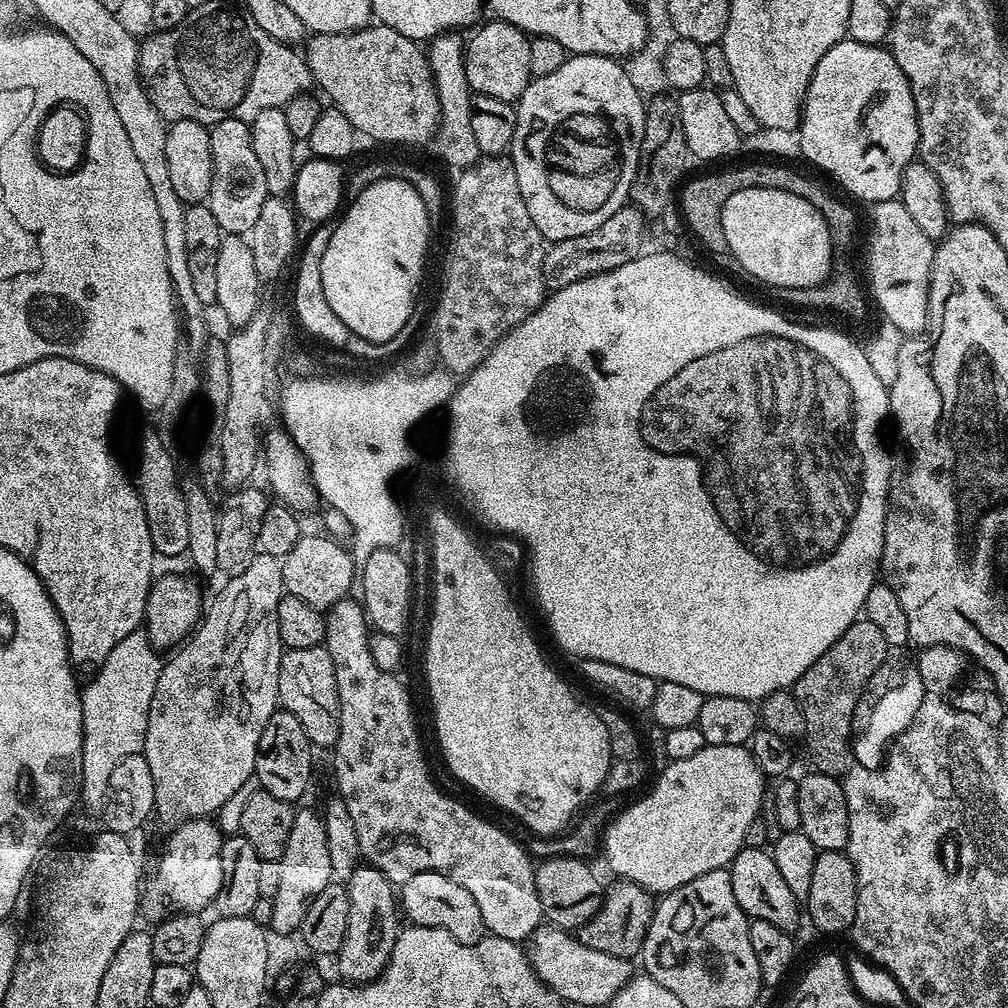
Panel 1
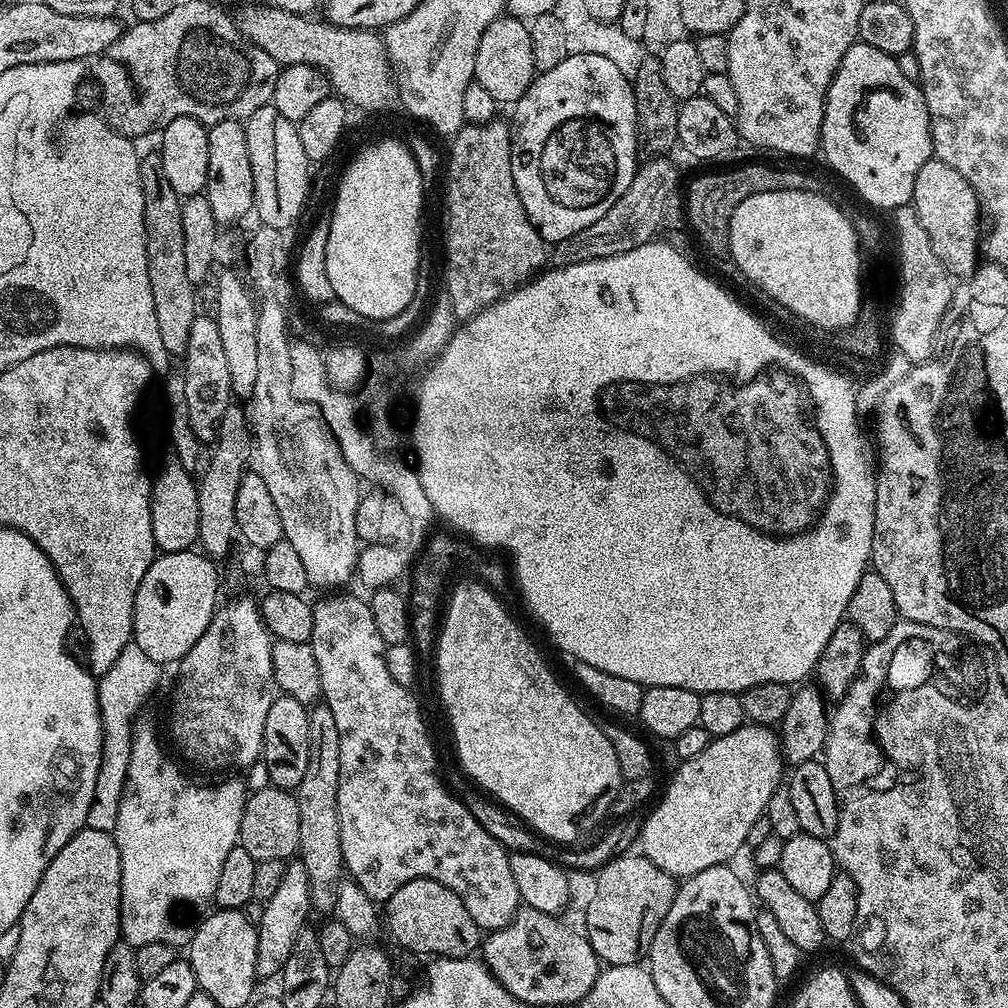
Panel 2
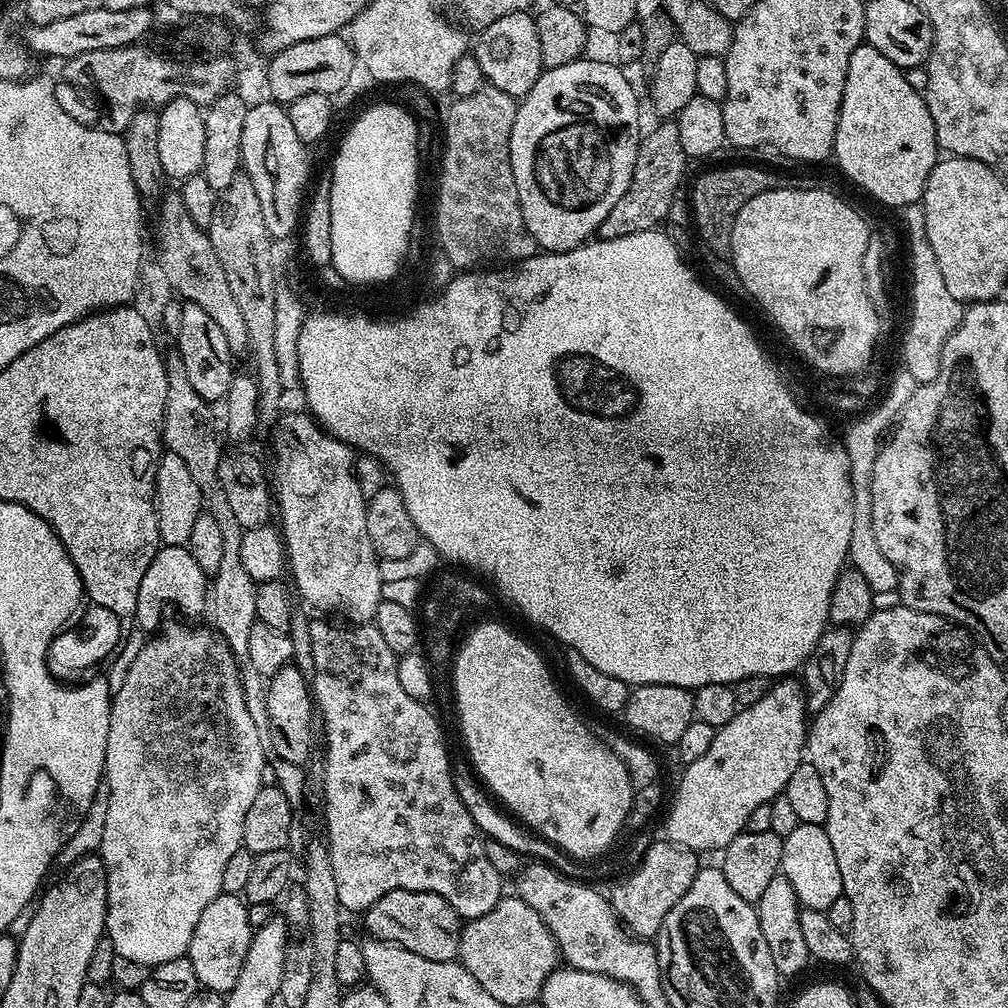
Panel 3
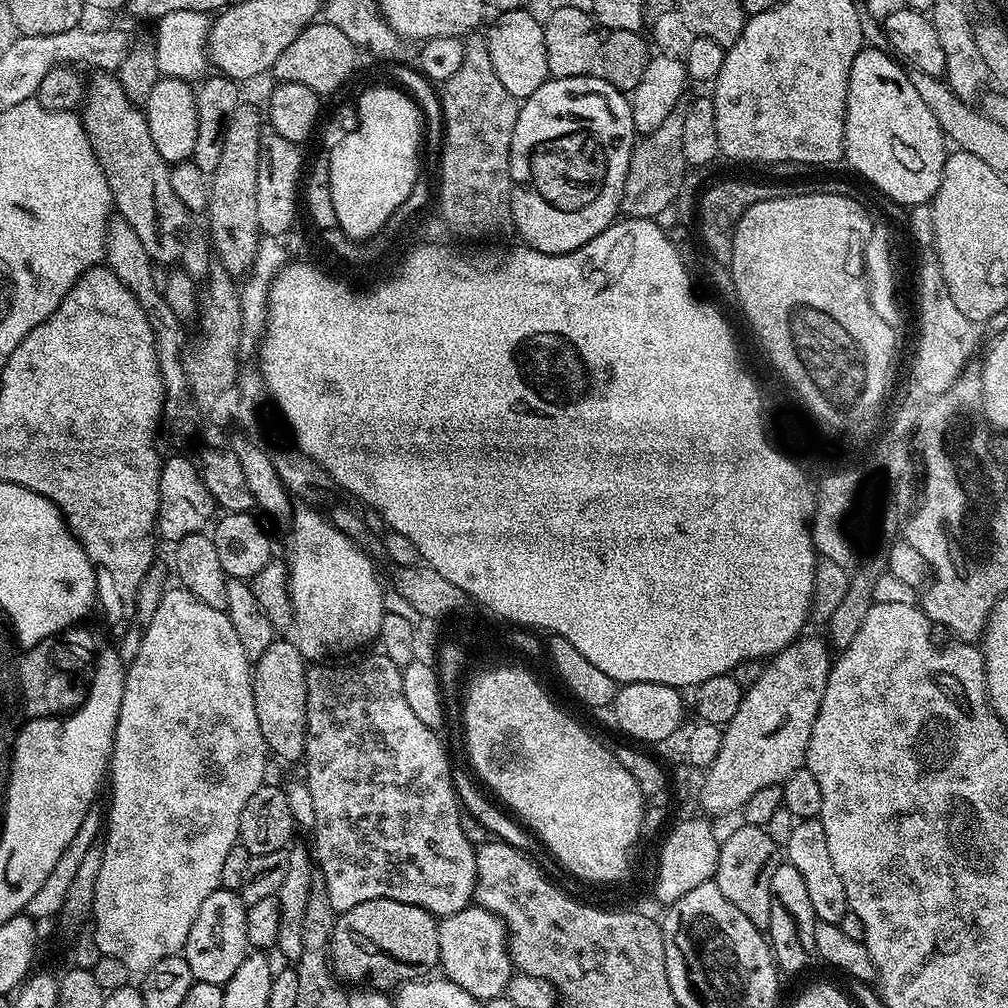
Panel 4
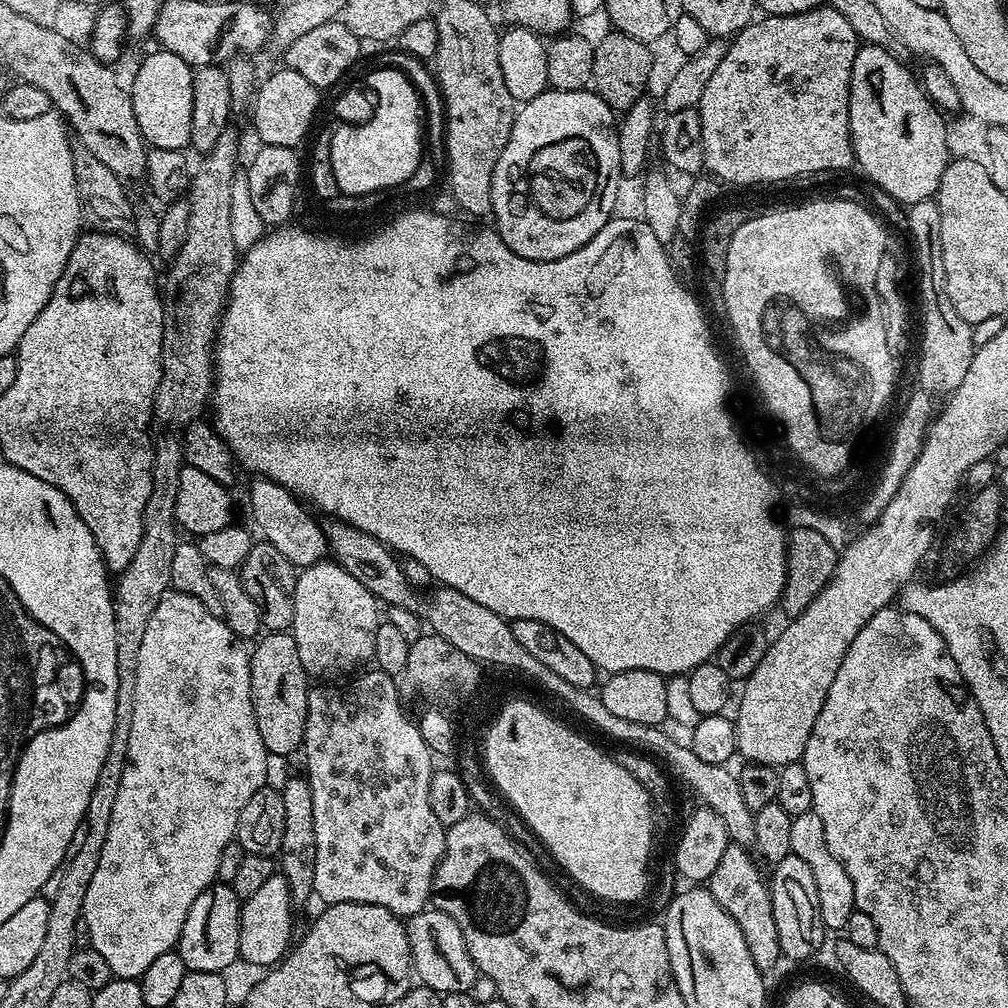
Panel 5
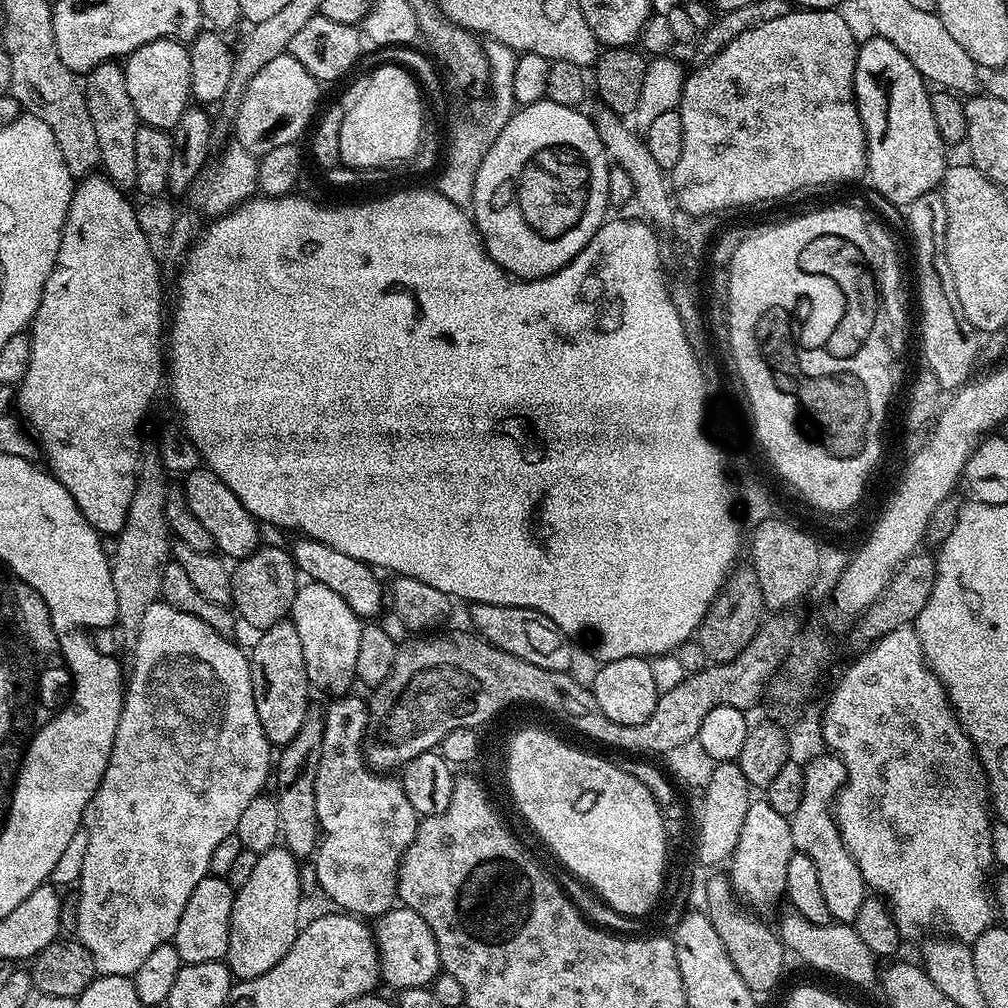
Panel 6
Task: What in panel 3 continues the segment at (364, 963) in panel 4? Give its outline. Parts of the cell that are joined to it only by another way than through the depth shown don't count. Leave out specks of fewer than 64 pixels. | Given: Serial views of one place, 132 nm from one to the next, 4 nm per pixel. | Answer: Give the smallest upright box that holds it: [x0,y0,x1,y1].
[362,890,462,962]

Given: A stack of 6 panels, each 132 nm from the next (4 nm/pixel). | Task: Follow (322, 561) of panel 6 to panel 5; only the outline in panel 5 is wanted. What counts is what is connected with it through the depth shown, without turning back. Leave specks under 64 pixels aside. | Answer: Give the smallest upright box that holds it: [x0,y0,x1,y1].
[248,478,330,570]

